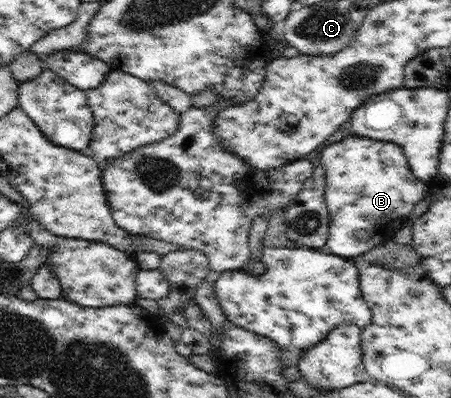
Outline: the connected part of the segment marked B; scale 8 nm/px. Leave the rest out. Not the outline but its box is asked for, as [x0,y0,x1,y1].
[319,134,428,260]

